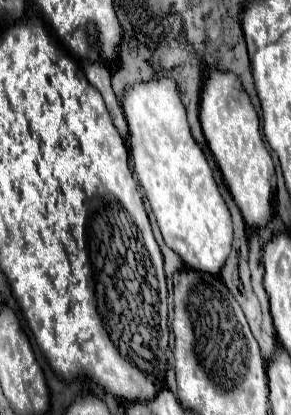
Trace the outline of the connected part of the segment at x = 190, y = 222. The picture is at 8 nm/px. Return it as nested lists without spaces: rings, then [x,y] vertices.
[[[165,77],[137,83],[125,93],[123,111],[129,125],[129,147],[135,171],[165,243],[189,267],[217,275],[231,251],[231,215],[217,189],[207,159],[189,131],[177,85]]]

